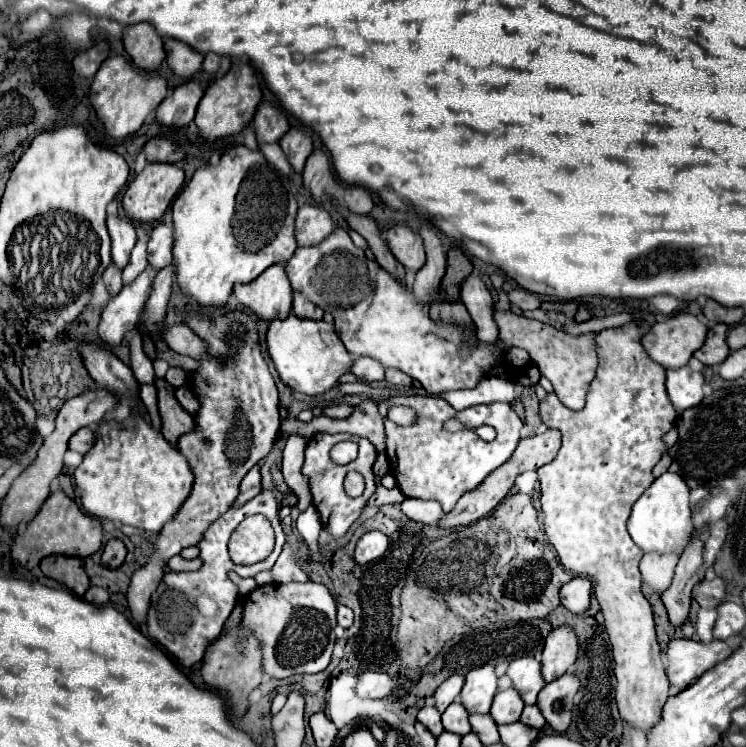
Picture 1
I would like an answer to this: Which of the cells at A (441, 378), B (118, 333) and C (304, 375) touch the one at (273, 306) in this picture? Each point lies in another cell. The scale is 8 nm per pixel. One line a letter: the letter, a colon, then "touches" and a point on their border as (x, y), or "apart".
A: touches (288, 279)
B: apart
C: touches (281, 318)

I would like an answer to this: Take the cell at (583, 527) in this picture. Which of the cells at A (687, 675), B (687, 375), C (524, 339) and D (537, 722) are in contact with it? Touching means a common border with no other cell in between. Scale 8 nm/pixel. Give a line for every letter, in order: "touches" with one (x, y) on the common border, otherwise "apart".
A: touches (665, 669)
B: touches (668, 394)
C: touches (589, 385)
D: apart

